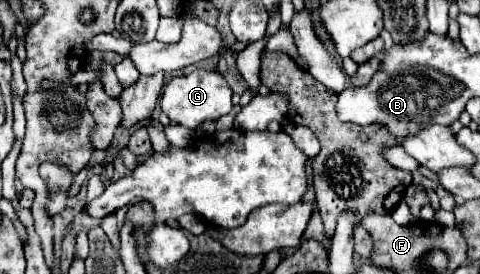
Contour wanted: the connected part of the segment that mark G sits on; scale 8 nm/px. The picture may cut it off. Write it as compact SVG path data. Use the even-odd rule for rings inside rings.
M196 69L190 75L172 77L164 85L164 93L160 95L160 109L170 117L170 121L194 129L206 119L218 119L232 111L232 89L218 71Z

